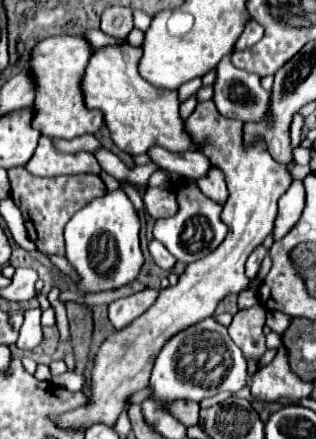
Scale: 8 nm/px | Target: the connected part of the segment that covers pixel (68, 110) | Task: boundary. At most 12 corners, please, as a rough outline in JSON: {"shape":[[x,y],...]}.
{"shape":[[82,36],[30,52],[32,126],[50,138],[94,134],[98,110],[80,82],[92,56]]}

